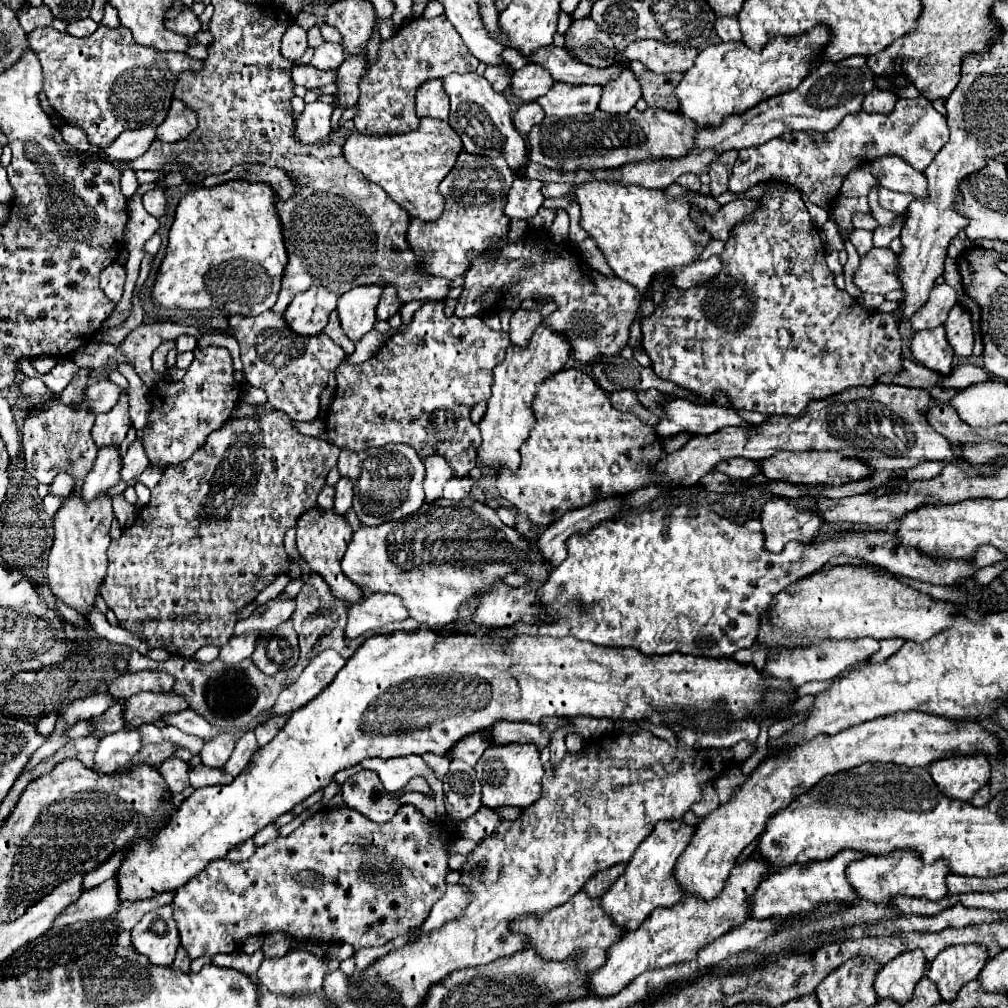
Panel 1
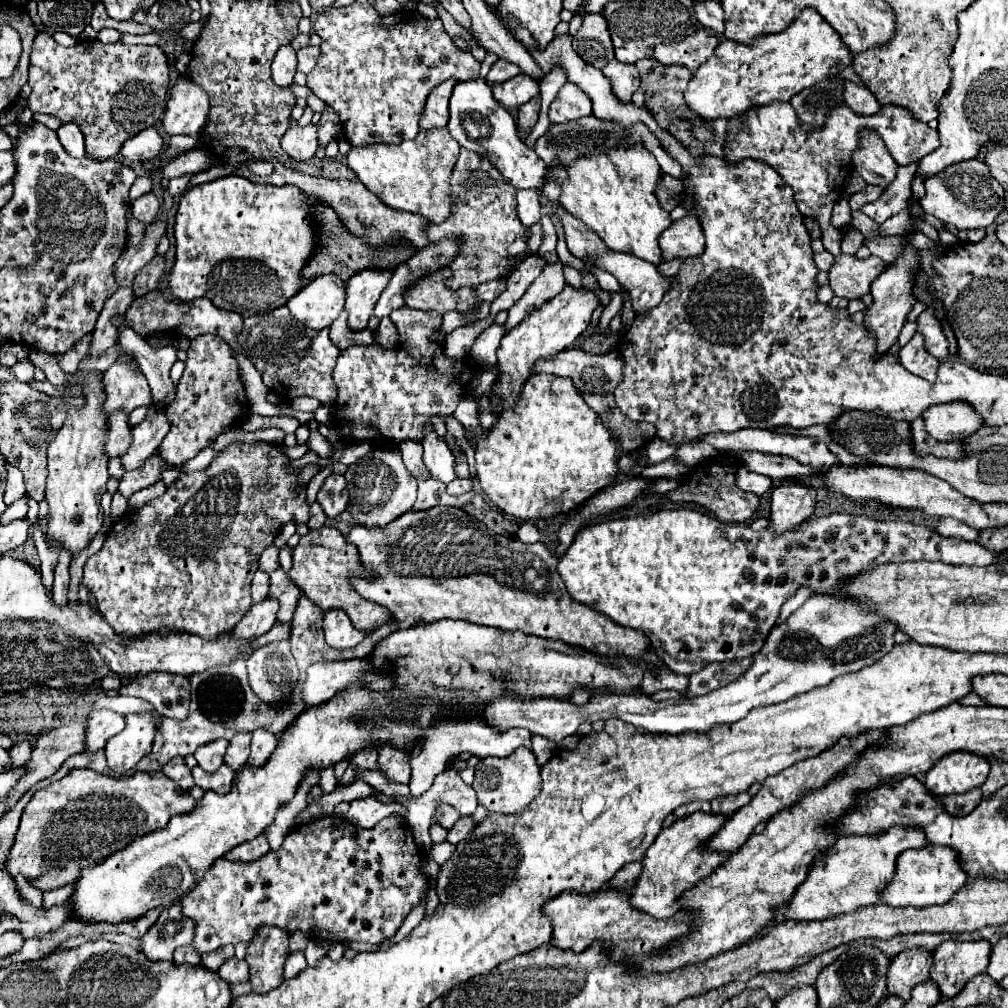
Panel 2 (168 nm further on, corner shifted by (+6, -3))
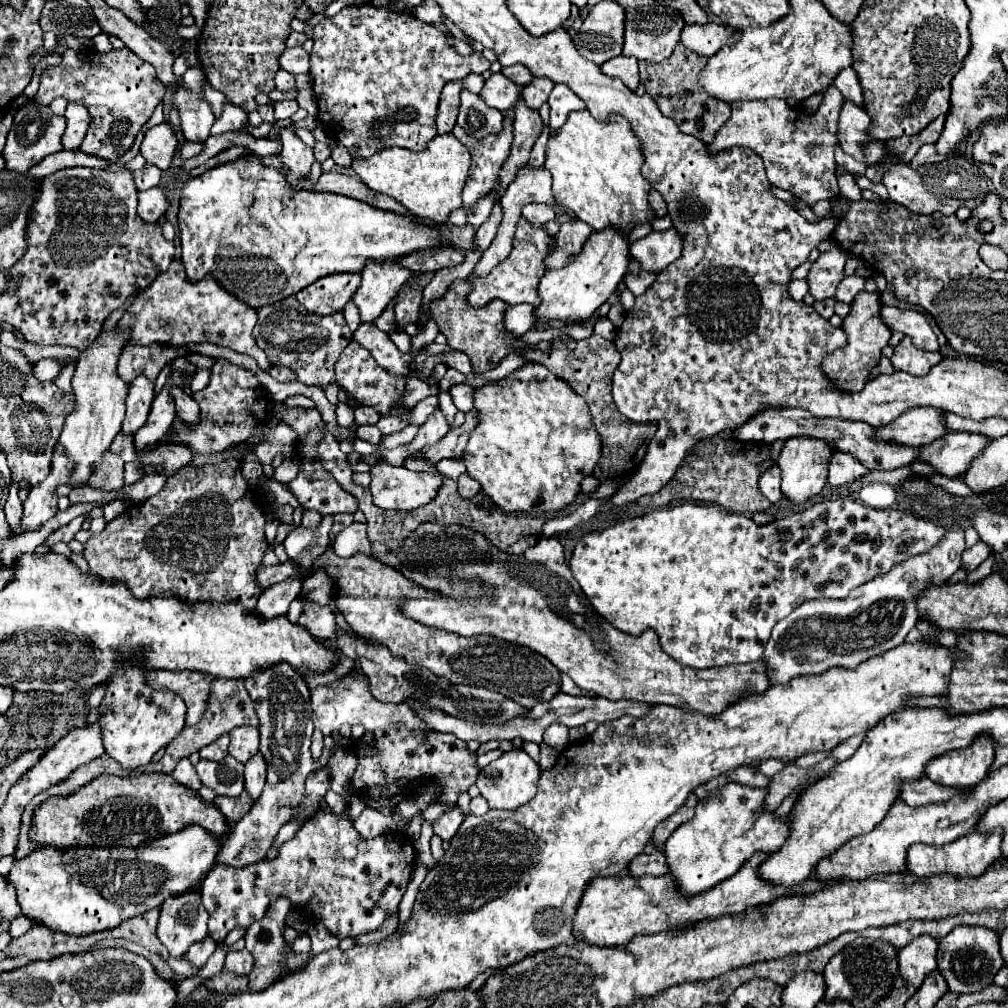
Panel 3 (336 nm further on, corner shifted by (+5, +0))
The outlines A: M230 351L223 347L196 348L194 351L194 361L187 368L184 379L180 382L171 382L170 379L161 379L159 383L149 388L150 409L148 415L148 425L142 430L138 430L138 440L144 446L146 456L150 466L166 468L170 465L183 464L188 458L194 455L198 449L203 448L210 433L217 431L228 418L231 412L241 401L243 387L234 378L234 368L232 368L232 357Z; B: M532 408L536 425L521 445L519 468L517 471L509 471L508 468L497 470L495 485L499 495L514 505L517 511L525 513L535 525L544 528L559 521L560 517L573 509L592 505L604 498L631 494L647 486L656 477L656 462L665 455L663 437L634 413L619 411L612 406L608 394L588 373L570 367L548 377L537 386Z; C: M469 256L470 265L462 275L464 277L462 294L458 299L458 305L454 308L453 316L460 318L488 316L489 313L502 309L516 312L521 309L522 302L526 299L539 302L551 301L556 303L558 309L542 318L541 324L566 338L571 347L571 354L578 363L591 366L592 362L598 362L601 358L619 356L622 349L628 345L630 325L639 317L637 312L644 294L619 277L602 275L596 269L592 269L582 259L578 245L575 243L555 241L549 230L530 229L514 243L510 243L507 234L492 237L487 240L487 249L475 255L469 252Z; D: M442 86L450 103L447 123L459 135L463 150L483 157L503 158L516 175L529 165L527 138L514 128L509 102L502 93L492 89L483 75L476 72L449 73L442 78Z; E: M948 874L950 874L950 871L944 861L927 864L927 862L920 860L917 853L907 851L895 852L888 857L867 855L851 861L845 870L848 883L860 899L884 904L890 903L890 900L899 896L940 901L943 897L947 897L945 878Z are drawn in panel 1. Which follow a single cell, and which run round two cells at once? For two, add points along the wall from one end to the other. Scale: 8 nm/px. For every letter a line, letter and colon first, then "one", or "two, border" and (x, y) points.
A: one
B: one
C: one
D: one
E: one

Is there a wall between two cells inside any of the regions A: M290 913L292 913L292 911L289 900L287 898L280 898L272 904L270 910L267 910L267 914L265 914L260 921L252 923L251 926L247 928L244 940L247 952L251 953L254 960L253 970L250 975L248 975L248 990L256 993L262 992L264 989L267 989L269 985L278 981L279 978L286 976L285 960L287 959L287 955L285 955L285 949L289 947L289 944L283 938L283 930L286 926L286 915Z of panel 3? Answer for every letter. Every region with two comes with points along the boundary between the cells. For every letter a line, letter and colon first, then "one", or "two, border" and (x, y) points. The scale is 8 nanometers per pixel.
A: one

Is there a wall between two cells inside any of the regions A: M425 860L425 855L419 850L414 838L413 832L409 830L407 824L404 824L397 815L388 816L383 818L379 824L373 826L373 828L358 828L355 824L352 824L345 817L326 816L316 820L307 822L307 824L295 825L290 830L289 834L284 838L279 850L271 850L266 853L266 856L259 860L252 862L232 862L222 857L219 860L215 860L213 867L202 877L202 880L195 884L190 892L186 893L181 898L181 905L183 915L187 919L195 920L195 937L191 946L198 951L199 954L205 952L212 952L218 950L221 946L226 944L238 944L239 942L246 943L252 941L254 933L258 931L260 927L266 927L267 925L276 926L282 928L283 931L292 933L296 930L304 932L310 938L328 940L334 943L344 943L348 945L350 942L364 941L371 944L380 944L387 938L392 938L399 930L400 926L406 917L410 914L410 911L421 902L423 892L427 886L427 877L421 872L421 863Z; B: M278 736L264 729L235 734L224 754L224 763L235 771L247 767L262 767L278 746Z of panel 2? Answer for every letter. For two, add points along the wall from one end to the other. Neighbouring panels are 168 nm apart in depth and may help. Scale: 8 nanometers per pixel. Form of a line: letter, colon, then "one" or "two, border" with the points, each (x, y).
A: one
B: two, border (251, 732), (250, 751), (245, 761), (246, 765)

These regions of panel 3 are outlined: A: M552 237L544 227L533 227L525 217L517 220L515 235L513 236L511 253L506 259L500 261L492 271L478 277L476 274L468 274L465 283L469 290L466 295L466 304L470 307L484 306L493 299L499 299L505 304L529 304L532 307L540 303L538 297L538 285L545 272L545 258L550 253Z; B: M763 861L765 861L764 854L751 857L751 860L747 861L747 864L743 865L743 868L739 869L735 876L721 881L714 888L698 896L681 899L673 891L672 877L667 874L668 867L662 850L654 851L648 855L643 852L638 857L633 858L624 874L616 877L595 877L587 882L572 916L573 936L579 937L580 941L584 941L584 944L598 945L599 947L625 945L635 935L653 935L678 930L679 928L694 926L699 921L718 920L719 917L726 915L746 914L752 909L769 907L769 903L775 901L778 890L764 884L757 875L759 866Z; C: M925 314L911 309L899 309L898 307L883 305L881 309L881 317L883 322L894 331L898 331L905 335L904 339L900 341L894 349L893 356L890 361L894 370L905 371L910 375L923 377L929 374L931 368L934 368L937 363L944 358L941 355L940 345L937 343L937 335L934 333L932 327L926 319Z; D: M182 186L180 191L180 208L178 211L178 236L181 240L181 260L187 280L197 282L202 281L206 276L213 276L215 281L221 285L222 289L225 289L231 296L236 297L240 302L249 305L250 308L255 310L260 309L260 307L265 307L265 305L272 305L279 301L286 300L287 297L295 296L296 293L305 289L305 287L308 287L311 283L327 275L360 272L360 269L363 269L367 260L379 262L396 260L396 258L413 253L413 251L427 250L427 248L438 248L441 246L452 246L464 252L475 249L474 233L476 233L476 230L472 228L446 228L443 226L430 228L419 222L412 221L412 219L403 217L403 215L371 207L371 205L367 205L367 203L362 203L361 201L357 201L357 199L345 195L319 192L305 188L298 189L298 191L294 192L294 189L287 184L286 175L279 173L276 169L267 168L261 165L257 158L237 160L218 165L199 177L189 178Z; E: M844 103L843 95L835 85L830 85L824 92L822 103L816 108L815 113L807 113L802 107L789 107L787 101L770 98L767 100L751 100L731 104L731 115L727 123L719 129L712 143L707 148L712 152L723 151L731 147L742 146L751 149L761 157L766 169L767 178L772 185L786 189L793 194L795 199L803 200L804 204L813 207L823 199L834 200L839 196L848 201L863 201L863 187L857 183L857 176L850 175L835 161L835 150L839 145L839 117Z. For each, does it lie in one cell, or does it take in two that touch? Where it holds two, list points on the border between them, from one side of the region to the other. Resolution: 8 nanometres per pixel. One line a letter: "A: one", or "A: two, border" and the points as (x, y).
A: one
B: two, border (625, 873), (630, 876), (658, 876), (666, 874)
C: two, border (905, 336), (907, 335), (916, 346), (938, 352)
D: one
E: two, border (838, 166), (835, 169), (835, 174), (840, 195)

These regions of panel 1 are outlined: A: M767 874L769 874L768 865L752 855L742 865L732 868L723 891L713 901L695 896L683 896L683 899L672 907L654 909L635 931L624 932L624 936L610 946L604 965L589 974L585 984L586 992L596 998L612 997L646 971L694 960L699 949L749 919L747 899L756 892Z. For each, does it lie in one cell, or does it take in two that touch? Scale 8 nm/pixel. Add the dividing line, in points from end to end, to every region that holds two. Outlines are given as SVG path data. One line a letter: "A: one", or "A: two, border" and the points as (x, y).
A: one

